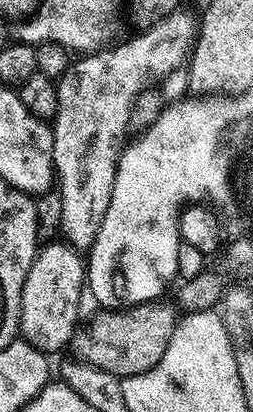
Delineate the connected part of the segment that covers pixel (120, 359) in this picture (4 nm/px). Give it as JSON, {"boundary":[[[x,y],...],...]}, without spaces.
{"boundary":[[[162,302],[135,304],[132,308],[98,310],[90,321],[75,328],[68,348],[77,359],[88,362],[120,378],[144,374],[164,358],[164,350],[174,333],[175,309]]]}

